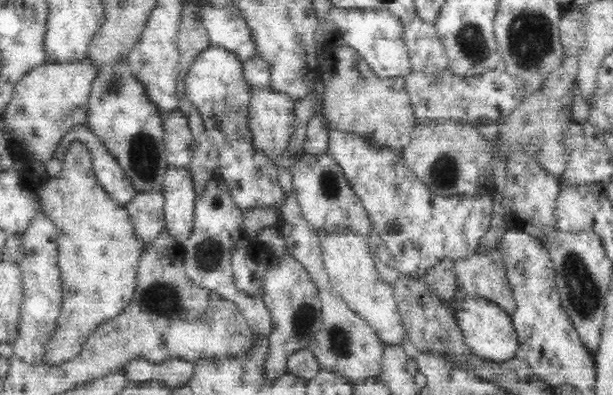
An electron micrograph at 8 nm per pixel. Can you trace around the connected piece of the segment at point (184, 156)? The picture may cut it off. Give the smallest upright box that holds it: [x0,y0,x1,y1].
[164,110,192,168]

